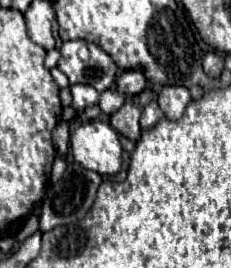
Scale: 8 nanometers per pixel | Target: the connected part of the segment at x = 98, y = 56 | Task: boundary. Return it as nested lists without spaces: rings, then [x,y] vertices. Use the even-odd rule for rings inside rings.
[[[71,40],[71,42],[63,42],[59,52],[61,52],[61,60],[57,68],[67,74],[71,84],[77,82],[91,84],[99,92],[113,88],[117,66],[111,60],[111,56],[105,50],[101,50],[97,44],[87,40]],[[83,48],[89,52],[85,60],[79,56]]]

